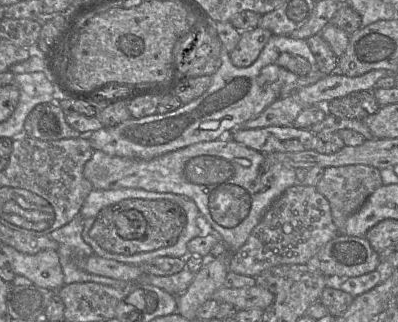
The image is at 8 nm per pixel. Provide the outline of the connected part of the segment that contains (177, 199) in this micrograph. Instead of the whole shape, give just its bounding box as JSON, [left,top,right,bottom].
[80,188,189,220]

